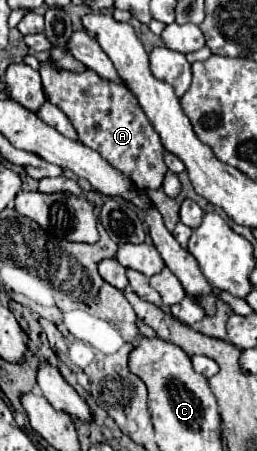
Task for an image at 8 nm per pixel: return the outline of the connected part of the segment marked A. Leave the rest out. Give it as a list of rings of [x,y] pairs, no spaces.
[[[49,62],[41,64],[39,74],[51,104],[65,112],[85,146],[99,152],[103,160],[131,178],[139,188],[161,188],[167,172],[163,162],[163,144],[129,88],[123,84],[111,84],[91,70],[81,74],[59,72],[51,68]]]

